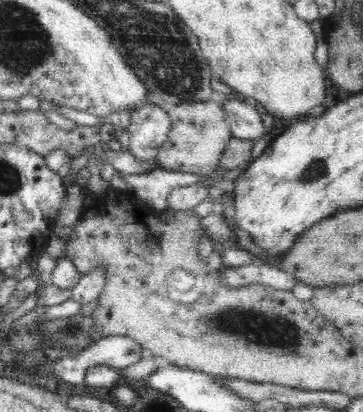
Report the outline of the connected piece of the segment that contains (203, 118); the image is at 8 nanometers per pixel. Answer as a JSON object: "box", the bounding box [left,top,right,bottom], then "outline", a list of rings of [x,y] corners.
{"box":[102,101,233,175],"outline":[[[210,101],[190,102],[178,104],[168,108],[171,121],[171,130],[158,152],[154,162],[139,162],[130,151],[115,152],[107,150],[102,155],[102,165],[110,164],[123,174],[146,174],[159,169],[174,171],[190,171],[194,174],[209,175],[217,170],[224,150],[228,147],[229,140],[233,137],[226,114],[221,104]]]}

